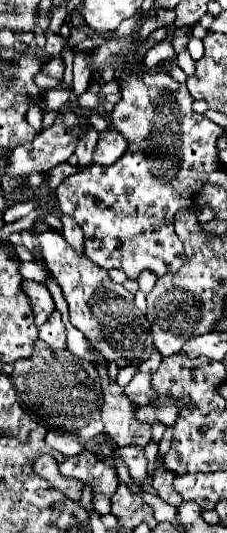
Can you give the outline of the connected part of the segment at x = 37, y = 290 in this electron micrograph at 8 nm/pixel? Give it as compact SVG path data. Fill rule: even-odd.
M24 280L22 288L24 288L24 292L28 294L28 298L32 302L36 328L40 328L50 318L50 314L54 312L52 294L48 292L48 288L44 284L38 284L38 282L32 282L32 280Z

